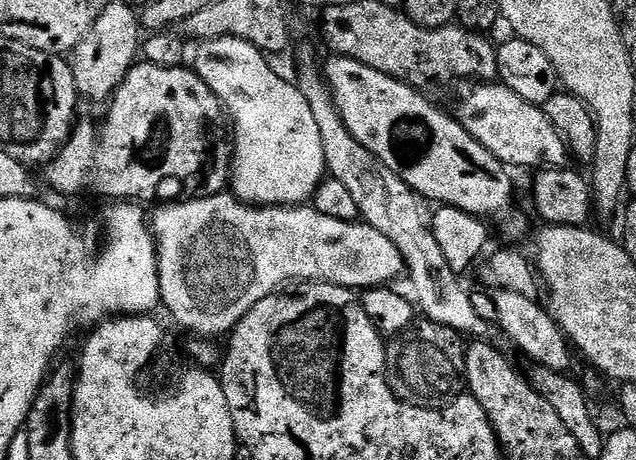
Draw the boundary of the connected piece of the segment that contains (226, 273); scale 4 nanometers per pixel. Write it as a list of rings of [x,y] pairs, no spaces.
[[[228,192],[217,194],[216,197],[203,197],[200,195],[192,198],[194,201],[181,201],[178,205],[165,205],[157,214],[151,217],[151,232],[153,240],[157,243],[157,282],[161,292],[161,305],[166,309],[183,328],[189,333],[197,333],[198,338],[214,339],[213,337],[224,338],[232,333],[233,328],[267,295],[271,295],[290,283],[303,281],[326,281],[332,285],[341,285],[345,289],[364,291],[388,286],[393,283],[397,276],[402,276],[405,269],[405,260],[399,255],[399,251],[393,243],[381,231],[375,231],[375,227],[362,223],[360,220],[344,221],[343,219],[331,219],[331,215],[323,215],[318,209],[312,207],[282,207],[271,205],[258,207],[246,205],[245,202],[237,200]]]

